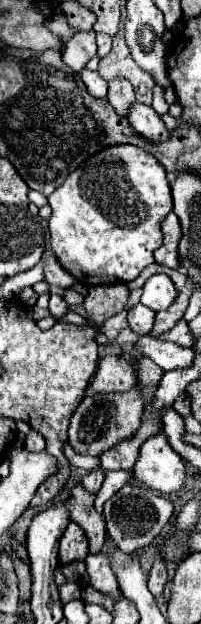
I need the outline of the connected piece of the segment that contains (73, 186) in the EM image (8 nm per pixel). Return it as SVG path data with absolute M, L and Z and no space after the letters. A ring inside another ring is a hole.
M123 144L101 150L73 174L69 174L63 186L59 186L49 196L49 206L53 208L53 214L49 218L49 244L55 250L57 260L71 276L75 276L79 284L97 286L131 282L143 268L155 262L153 252L161 246L163 240L161 222L173 210L173 200L165 168L157 160L153 160L149 152L131 144Z

